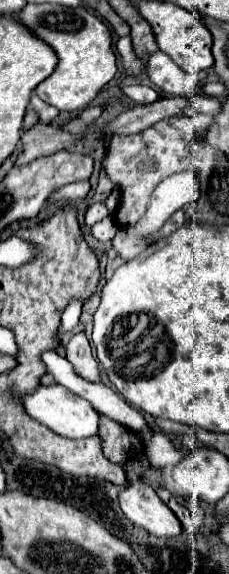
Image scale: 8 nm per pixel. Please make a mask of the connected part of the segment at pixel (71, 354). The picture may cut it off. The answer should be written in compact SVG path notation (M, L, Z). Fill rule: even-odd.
M76 333L68 345L66 345L66 359L74 365L74 371L92 383L100 381L100 367L96 357L92 355L92 347L90 341L86 339L84 333Z

